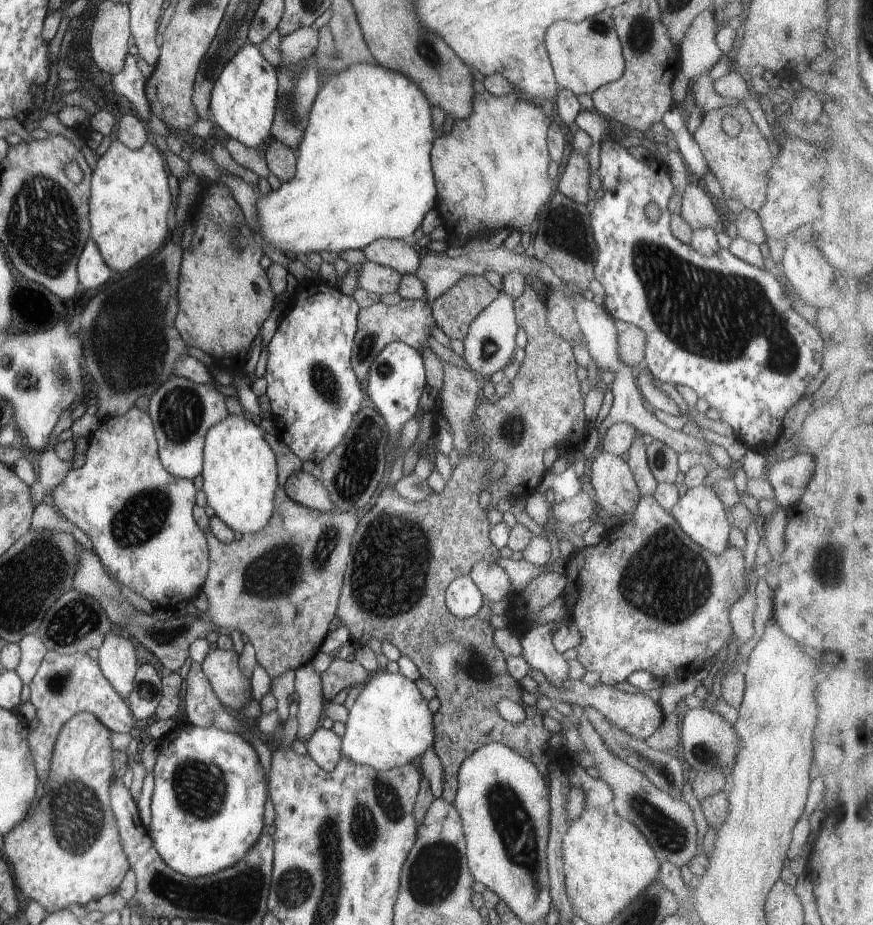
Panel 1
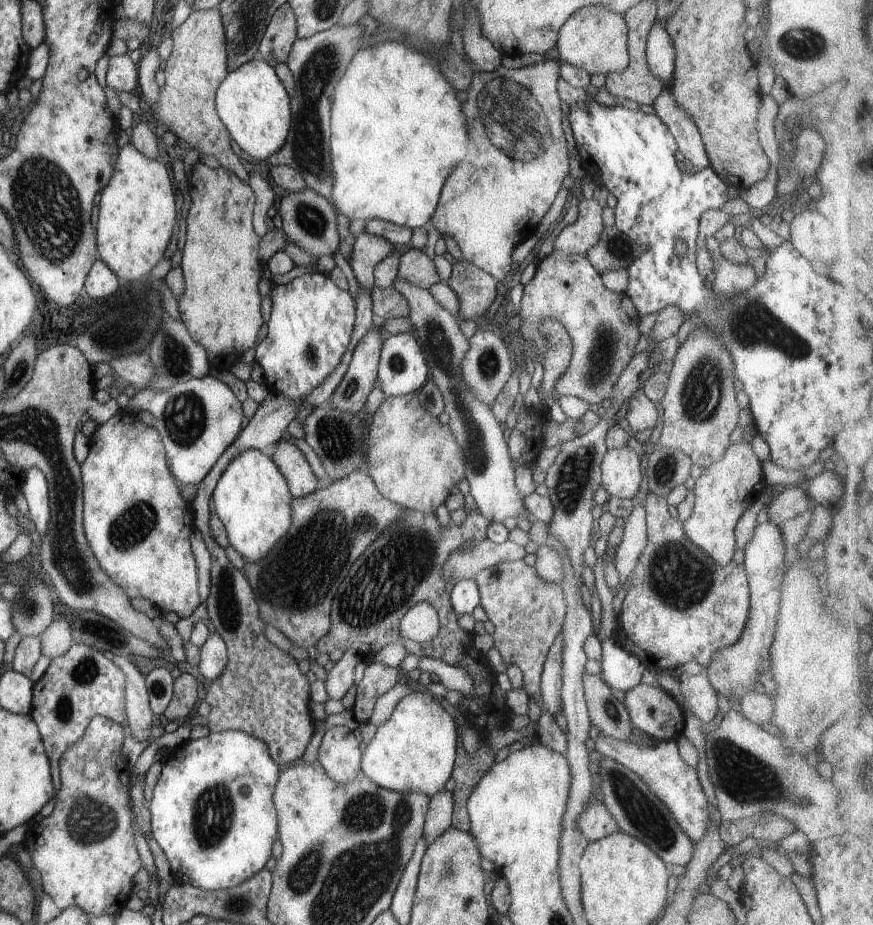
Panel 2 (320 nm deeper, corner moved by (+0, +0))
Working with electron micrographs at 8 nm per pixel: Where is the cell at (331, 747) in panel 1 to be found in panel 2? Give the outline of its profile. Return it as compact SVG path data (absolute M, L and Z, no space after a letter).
M334 726L325 730L318 749L317 760L325 774L337 782L347 782L357 776L362 752L357 738L346 726Z

